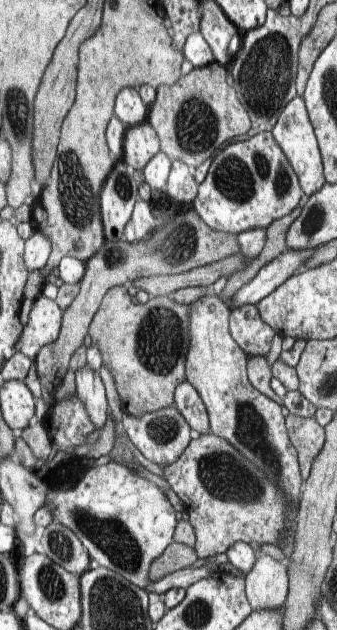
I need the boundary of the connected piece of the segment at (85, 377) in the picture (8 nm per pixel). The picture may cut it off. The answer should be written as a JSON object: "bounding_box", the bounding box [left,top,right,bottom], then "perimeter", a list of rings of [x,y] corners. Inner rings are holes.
{"bounding_box":[75,367,107,430],"perimeter":[[[84,367],[76,372],[75,397],[84,405],[86,414],[89,414],[90,422],[96,430],[106,425],[107,416],[107,392],[96,370]]]}

